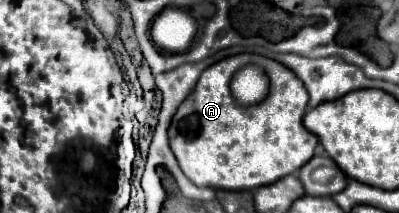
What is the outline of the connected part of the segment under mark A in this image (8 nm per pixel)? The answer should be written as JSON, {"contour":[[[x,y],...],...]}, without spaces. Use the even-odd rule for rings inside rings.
{"contour":[[[236,54],[208,66],[194,92],[180,104],[172,118],[170,148],[182,172],[196,186],[222,190],[250,190],[272,184],[300,170],[314,154],[318,138],[302,124],[308,106],[308,92],[300,78],[284,64],[260,54]],[[244,64],[258,64],[268,72],[268,98],[250,108],[238,106],[228,90],[228,80]]]}

